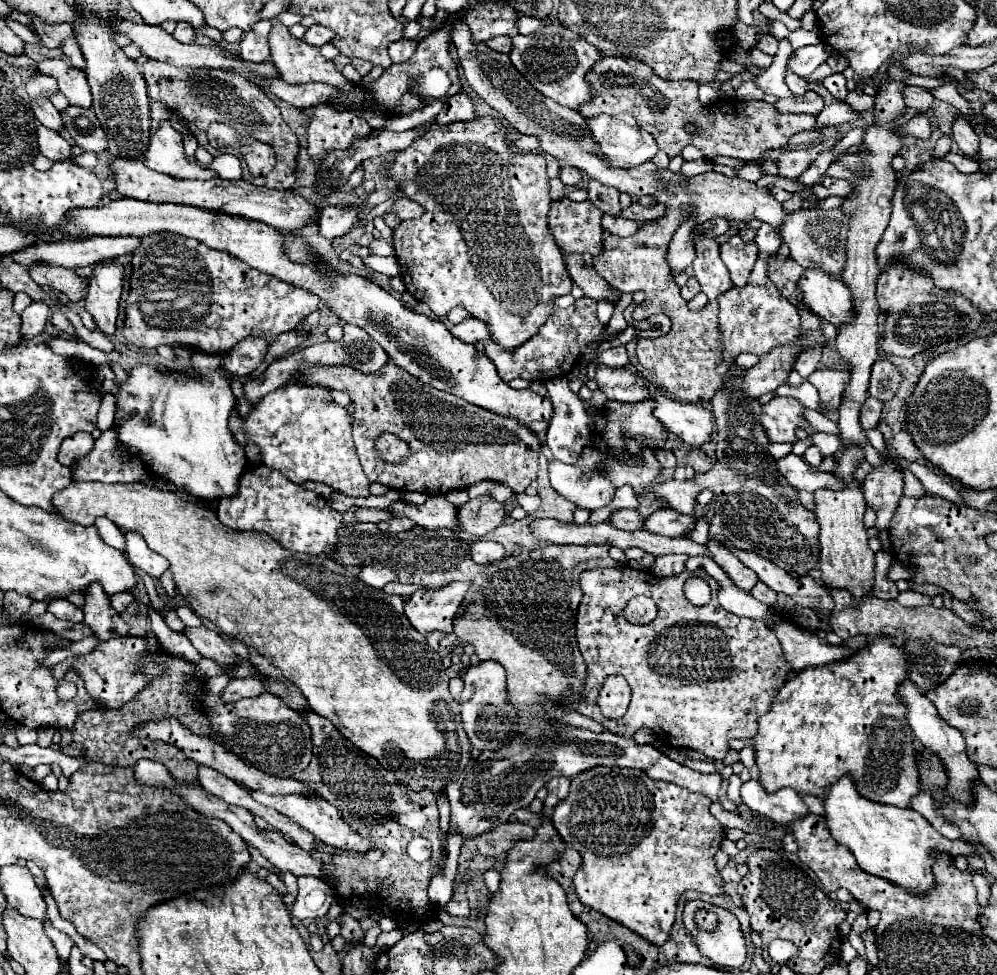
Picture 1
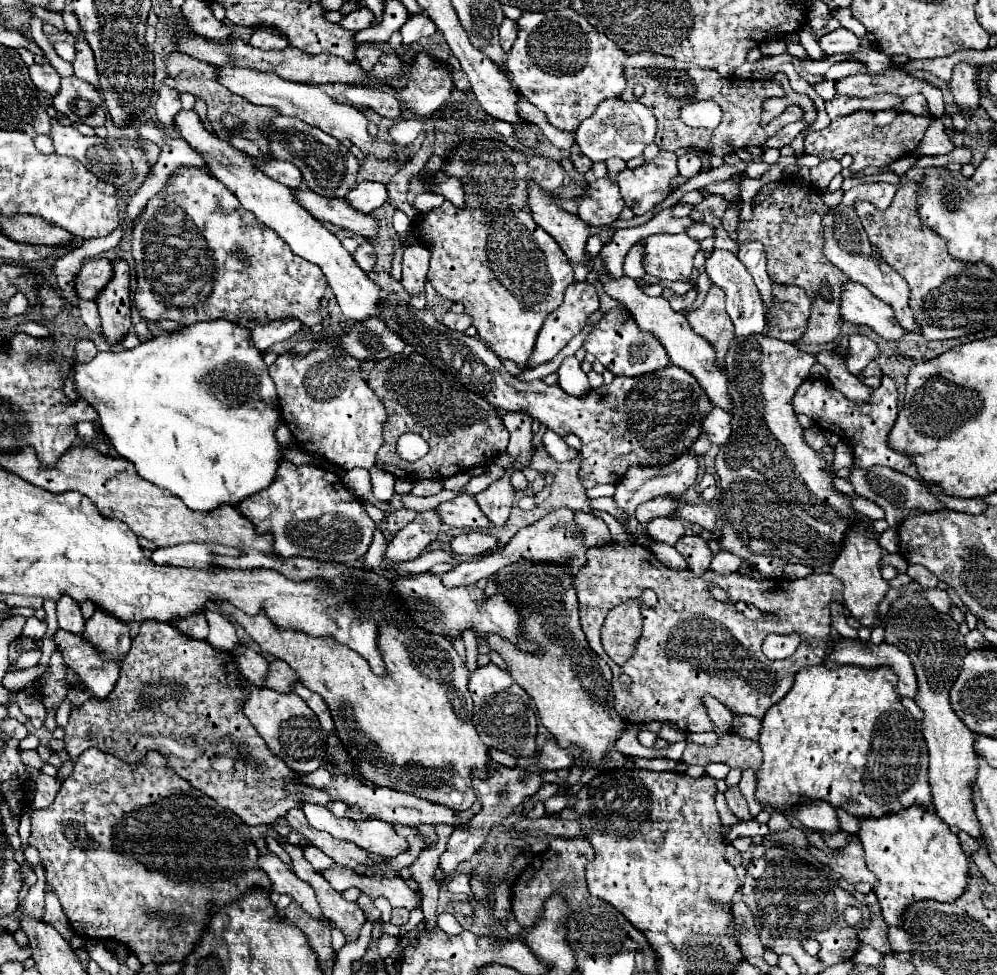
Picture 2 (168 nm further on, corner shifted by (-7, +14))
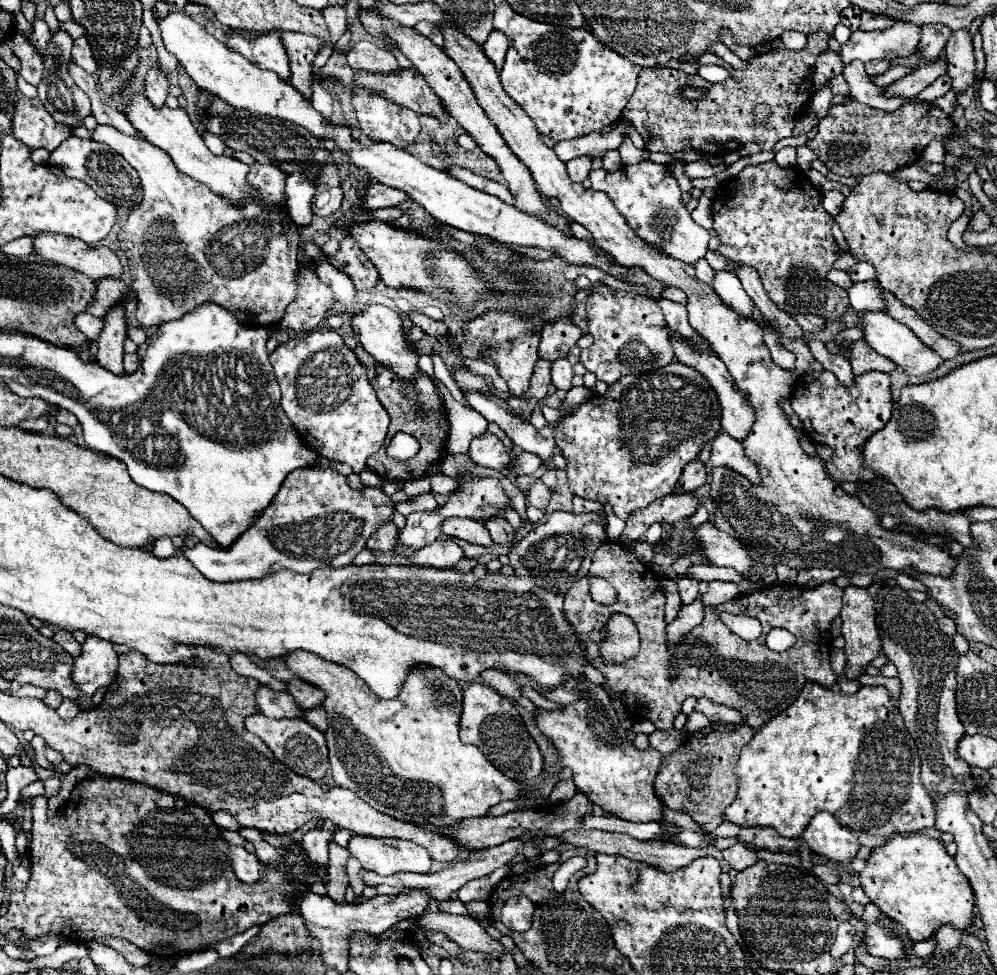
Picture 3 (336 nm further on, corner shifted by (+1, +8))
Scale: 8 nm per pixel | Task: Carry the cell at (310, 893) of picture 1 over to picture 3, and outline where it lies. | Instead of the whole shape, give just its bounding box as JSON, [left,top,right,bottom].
[301,822,337,866]

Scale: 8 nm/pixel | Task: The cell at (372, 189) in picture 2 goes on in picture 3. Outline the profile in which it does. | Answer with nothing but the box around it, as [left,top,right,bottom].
[365,182,409,210]

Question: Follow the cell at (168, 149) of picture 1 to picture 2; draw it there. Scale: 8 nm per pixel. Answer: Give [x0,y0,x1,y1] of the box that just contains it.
[155,84,181,126]

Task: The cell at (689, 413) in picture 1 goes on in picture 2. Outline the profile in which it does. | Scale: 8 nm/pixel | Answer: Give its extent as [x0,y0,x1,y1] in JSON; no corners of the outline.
[703,406,731,444]

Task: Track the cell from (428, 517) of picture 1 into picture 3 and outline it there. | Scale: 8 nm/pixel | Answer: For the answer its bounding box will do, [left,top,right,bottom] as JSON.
[443,518,493,546]

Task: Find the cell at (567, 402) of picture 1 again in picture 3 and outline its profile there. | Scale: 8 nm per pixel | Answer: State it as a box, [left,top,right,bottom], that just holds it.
[551,358,573,390]

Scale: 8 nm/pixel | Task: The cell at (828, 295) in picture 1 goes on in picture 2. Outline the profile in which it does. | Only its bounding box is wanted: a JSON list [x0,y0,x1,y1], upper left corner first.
[839,282,903,340]

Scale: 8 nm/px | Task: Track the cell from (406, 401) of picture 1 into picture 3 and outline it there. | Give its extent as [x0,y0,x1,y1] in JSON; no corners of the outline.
[367,366,447,480]

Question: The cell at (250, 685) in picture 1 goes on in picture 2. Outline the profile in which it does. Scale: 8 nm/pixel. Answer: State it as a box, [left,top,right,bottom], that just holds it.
[267,658,297,692]

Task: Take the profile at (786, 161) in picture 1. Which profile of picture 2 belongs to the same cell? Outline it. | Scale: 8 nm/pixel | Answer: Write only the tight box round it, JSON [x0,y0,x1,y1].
[805,110,929,172]

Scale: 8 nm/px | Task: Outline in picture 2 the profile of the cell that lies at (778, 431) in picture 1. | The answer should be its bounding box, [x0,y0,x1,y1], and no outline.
[793,376,911,472]

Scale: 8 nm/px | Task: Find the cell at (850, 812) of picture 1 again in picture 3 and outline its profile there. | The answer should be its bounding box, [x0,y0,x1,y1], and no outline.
[859,834,973,942]

